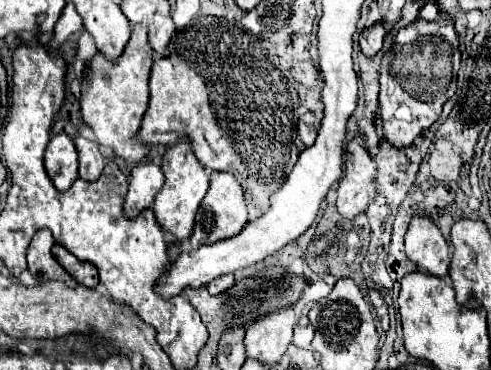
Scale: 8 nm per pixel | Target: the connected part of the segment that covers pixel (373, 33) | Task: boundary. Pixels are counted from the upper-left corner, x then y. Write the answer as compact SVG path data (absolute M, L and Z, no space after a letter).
M377 21L373 27L365 29L361 35L359 35L359 45L361 45L361 51L365 57L373 57L381 51L381 45L383 45L383 37L385 37L385 27L381 21Z

